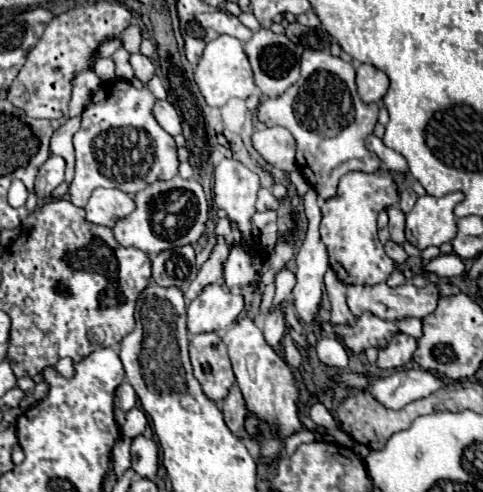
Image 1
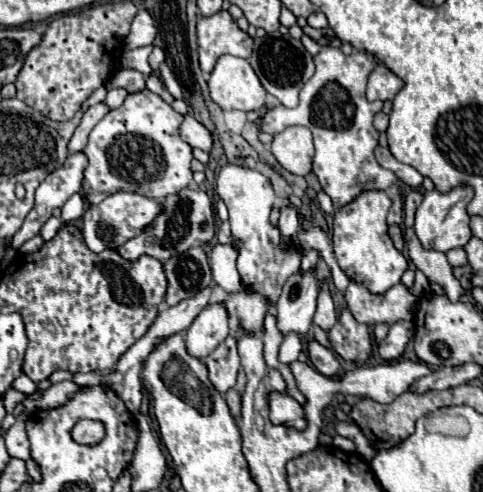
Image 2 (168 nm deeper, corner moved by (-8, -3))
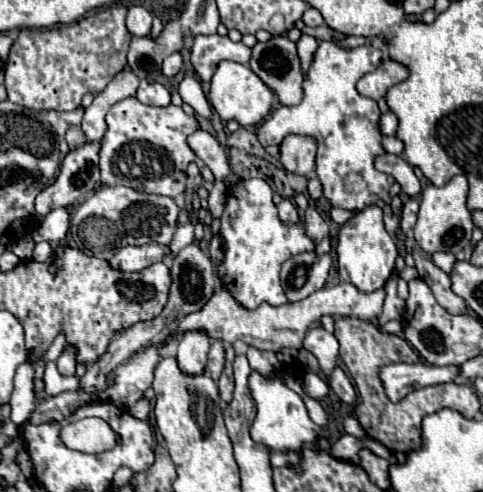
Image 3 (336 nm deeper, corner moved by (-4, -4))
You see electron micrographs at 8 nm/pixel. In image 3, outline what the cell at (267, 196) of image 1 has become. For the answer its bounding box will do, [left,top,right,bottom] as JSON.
[278,199,298,221]

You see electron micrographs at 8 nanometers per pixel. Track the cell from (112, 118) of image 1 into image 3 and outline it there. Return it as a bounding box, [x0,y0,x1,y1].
[100,97,200,197]

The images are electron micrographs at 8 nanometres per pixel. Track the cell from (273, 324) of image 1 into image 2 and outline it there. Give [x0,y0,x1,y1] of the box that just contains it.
[276,274,318,336]

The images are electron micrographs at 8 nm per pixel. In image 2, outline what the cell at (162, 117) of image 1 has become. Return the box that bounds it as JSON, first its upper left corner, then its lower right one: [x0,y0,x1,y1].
[180,114,212,150]

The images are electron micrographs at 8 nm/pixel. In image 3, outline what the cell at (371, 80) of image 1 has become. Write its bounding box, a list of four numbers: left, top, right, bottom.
[358,59,408,101]

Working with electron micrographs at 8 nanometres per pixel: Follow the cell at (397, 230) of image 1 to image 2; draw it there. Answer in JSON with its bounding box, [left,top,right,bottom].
[404,228,464,302]

